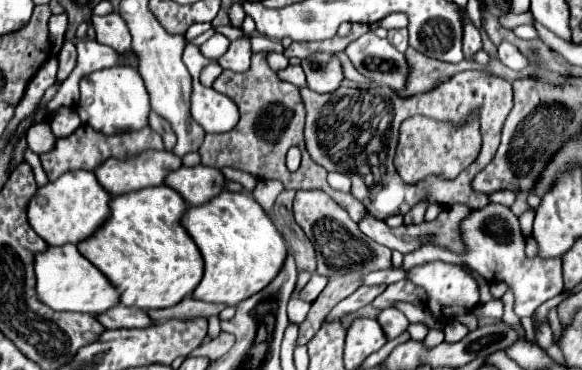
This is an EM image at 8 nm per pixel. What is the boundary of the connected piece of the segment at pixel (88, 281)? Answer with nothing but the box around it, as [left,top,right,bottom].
[35,245,121,317]

